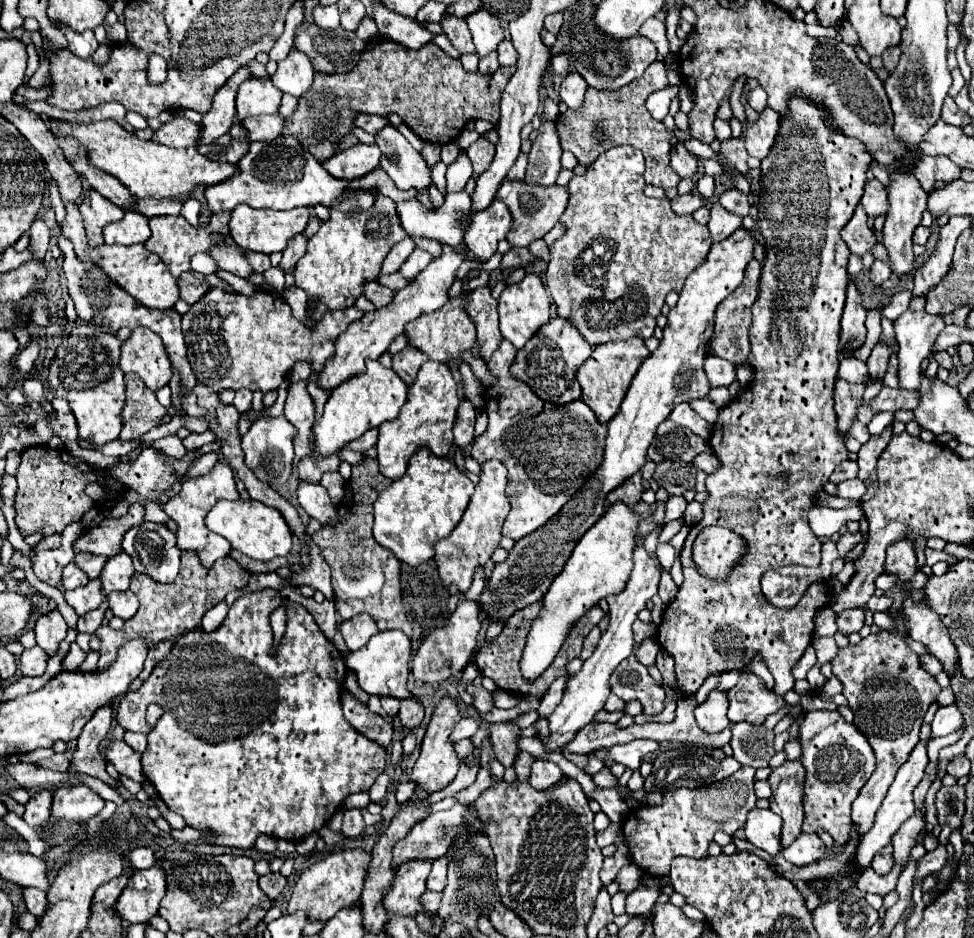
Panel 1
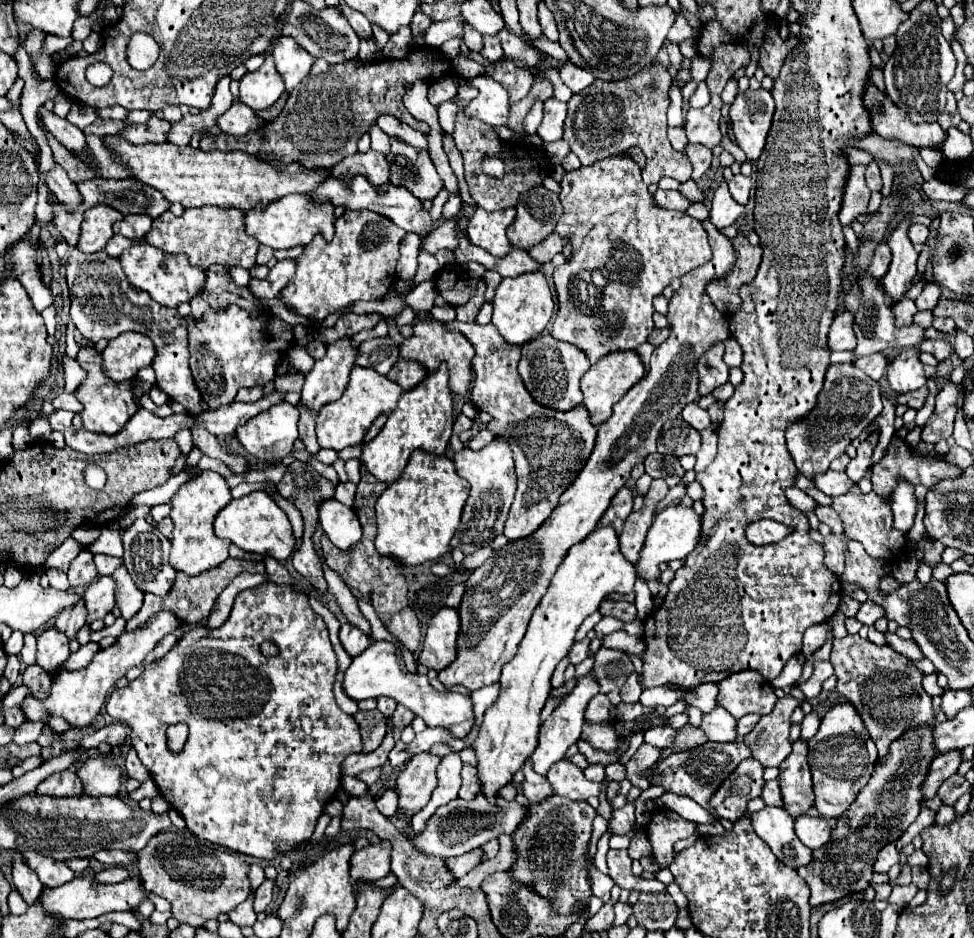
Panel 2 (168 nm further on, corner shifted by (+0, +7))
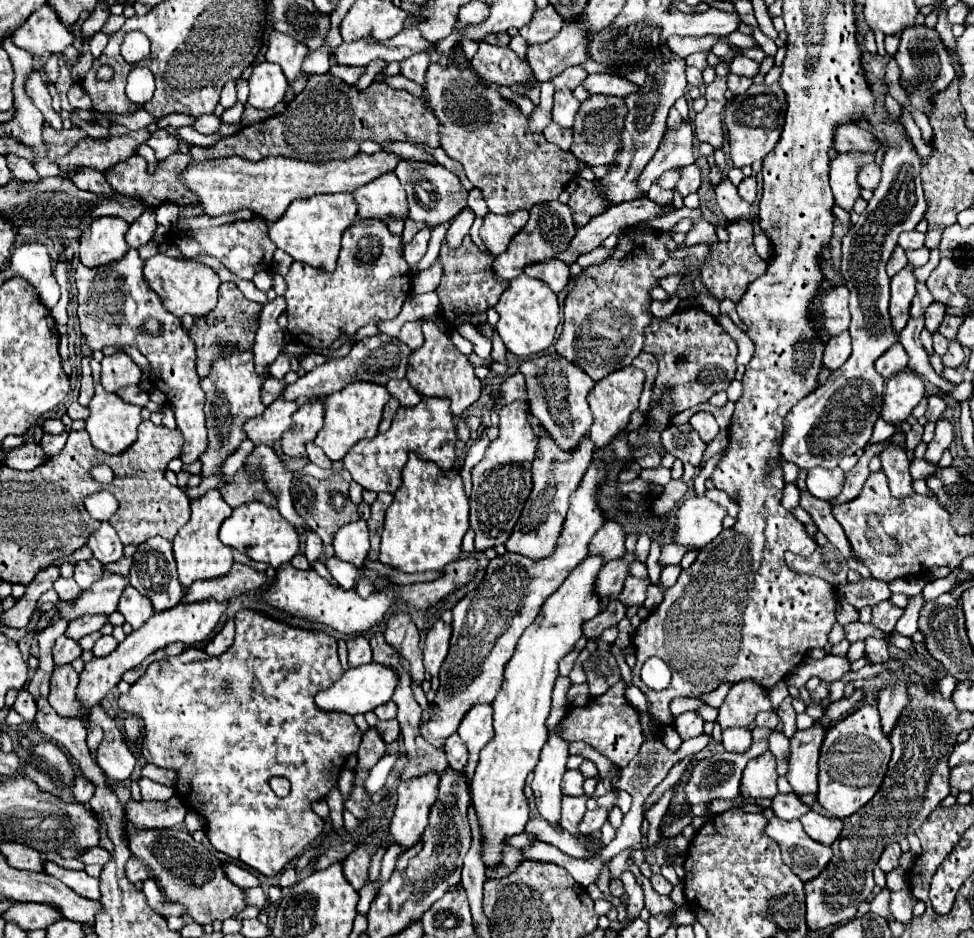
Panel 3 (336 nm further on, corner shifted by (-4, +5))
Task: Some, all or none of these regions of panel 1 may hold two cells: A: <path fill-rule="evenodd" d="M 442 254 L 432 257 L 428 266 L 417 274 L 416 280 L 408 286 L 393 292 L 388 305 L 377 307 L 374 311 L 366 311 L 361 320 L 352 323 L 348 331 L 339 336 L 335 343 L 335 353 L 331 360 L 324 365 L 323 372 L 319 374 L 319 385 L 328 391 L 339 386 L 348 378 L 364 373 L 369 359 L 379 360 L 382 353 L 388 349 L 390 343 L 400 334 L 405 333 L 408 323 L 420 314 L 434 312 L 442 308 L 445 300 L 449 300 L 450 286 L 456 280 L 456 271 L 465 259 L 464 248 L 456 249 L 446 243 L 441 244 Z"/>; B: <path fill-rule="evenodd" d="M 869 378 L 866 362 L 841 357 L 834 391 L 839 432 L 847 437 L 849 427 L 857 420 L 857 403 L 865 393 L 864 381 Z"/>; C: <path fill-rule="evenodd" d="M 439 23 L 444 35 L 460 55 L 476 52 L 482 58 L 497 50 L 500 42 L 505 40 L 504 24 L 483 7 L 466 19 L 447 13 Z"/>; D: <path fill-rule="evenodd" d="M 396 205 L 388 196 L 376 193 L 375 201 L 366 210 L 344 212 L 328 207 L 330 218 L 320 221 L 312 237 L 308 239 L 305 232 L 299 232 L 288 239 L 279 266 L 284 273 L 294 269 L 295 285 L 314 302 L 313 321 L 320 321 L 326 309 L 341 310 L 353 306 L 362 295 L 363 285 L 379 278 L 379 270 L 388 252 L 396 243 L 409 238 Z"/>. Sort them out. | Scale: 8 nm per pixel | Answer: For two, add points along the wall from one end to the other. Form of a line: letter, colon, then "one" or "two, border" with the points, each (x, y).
A: one
B: two, border (837, 379), (840, 378), (850, 383), (862, 383)
C: two, border (466, 19), (465, 21), (475, 51)
D: two, border (309, 239), (306, 243), (305, 251), (297, 260), (294, 269)

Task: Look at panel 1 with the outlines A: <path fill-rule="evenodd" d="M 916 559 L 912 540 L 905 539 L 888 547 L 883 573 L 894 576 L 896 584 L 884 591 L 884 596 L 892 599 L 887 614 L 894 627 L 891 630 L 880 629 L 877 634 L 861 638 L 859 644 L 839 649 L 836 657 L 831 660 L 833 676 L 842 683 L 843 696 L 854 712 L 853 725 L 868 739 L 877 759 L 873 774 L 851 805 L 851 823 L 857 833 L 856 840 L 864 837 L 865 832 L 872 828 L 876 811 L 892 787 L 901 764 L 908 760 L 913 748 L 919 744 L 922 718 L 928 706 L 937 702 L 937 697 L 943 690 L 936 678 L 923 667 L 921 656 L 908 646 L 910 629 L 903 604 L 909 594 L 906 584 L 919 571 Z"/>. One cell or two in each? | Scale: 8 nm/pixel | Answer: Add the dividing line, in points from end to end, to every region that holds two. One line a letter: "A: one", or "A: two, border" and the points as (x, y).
A: one

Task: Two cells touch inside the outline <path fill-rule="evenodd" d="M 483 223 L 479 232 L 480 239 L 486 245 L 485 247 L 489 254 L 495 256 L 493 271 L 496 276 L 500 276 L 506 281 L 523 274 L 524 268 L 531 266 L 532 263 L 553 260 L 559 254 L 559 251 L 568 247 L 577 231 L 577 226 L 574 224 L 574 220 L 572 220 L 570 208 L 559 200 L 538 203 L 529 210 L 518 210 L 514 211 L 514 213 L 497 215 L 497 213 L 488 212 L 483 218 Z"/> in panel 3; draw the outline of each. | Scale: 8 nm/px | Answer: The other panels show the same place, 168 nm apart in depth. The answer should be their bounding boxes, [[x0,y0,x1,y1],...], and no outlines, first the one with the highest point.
[[493,200,577,281],[479,210,529,256]]

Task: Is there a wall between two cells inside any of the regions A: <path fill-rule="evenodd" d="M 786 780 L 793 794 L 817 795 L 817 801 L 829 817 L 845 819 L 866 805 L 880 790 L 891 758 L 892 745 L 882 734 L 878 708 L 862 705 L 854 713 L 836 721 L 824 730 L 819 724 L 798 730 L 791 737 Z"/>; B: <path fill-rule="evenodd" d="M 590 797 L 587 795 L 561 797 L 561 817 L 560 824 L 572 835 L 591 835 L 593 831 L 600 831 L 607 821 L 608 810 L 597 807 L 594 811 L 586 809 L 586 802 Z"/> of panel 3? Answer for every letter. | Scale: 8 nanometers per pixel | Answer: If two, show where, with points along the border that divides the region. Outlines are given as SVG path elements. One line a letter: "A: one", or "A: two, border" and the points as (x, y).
A: two, border (826, 730), (819, 746), (817, 760), (817, 794)
B: two, border (587, 810), (576, 826), (579, 835)

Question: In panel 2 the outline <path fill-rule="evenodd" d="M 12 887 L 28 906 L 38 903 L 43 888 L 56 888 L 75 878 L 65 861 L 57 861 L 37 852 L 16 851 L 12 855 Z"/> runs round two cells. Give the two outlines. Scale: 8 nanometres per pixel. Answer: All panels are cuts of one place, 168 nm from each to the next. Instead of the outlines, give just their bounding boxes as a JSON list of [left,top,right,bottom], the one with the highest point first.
[[12,851,43,906],[23,852,75,888]]

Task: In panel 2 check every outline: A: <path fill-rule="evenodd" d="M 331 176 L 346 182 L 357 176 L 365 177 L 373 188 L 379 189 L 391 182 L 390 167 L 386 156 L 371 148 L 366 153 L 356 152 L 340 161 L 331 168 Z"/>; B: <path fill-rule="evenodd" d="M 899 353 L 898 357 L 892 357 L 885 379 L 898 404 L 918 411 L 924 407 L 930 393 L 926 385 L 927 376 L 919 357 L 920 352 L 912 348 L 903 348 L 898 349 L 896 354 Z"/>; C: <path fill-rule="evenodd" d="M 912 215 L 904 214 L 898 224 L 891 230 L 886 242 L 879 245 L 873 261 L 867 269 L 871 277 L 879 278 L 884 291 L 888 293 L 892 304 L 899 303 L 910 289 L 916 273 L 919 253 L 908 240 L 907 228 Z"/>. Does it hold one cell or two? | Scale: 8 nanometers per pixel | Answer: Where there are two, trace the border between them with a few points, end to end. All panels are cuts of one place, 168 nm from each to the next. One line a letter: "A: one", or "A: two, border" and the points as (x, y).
A: one
B: two, border (925, 385), (914, 391), (895, 396)
C: two, border (886, 242), (891, 251), (891, 260), (882, 279)

